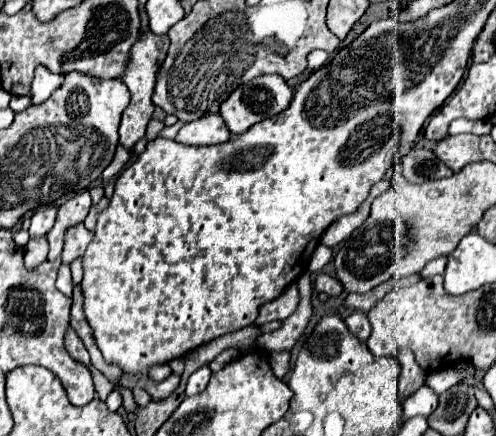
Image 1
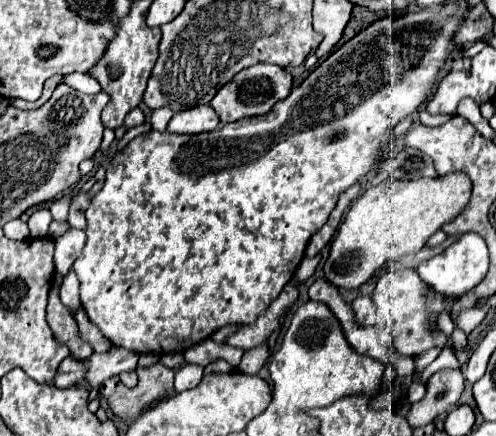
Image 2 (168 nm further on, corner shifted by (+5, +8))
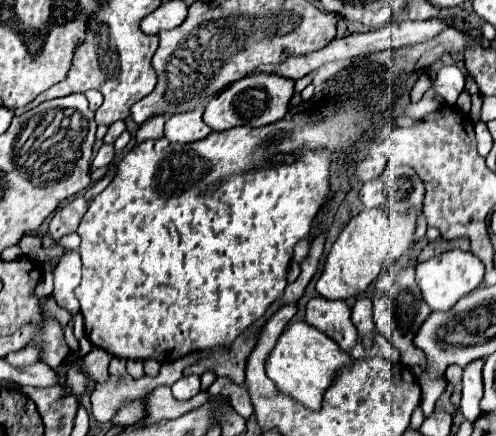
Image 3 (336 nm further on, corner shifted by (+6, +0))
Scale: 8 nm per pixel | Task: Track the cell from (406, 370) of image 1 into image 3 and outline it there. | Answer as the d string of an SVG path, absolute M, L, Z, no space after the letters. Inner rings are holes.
M315 296L307 302L305 320L333 338L343 352L351 352L357 344L357 328L351 322L349 306L343 300L327 300Z

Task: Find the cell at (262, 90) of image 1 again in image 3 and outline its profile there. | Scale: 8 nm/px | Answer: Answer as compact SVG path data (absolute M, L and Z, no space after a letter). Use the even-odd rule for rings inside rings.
M249 74L233 84L229 88L221 90L207 106L203 112L203 120L213 128L213 130L229 130L235 126L251 126L259 128L271 122L277 122L285 116L289 100L293 96L295 82L289 78L283 78L279 74Z

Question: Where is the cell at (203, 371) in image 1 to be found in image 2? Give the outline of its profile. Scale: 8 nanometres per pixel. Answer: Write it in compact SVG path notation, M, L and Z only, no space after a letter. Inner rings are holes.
M186 364L184 368L180 368L176 372L176 378L174 378L174 388L176 392L184 392L184 390L190 390L194 386L200 384L204 376L204 368L198 366L198 364Z

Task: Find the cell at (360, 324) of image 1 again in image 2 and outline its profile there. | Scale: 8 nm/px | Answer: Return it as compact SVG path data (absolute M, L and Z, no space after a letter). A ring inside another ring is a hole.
M360 296L352 302L354 314L356 314L356 322L360 326L374 326L376 324L376 308L370 300L370 296Z

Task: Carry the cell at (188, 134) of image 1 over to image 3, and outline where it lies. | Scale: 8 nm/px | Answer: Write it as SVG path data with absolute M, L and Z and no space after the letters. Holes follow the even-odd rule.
M201 108L171 116L165 122L165 138L169 142L187 144L187 142L203 140L209 134L211 134L211 128L203 122L203 110Z

